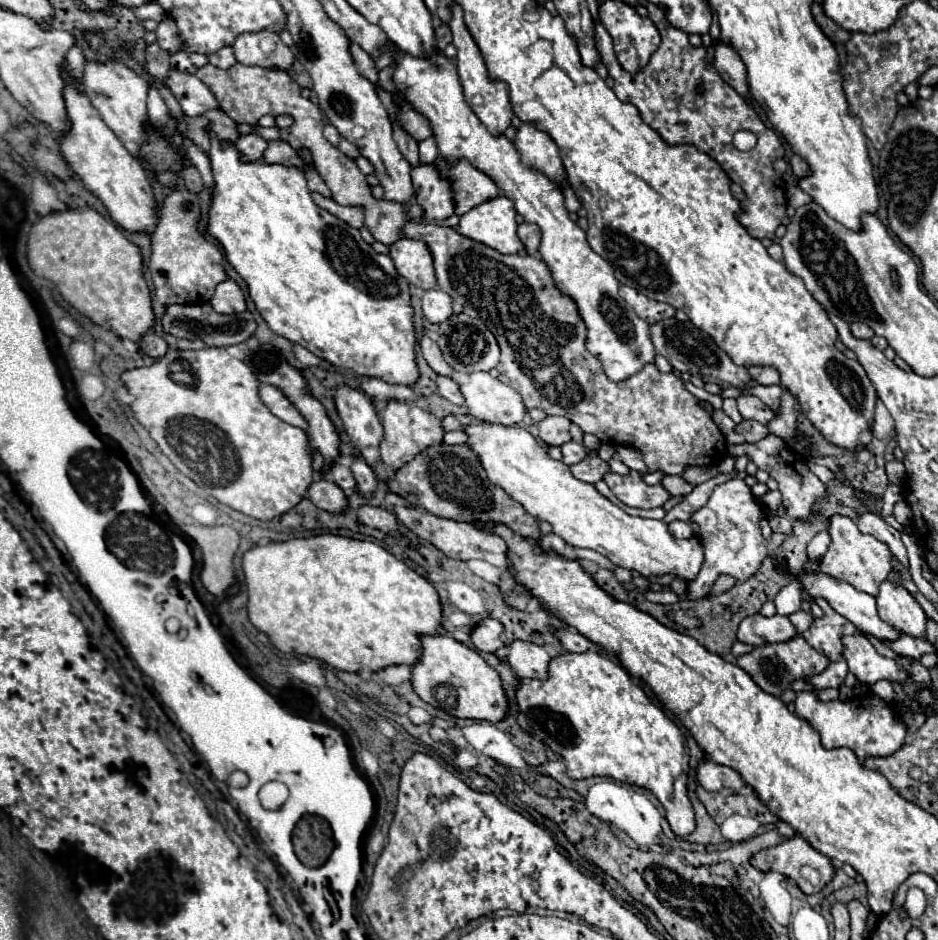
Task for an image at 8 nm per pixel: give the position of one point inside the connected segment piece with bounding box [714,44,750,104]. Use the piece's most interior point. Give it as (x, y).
(730, 67)

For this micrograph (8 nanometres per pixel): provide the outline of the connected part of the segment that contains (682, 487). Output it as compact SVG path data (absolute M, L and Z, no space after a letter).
M664 478L664 486L668 486L668 492L672 496L680 496L680 494L692 492L692 486L688 482L684 482L682 478Z

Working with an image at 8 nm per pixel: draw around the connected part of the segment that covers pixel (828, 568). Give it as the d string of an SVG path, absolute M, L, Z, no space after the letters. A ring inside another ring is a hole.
M836 516L832 518L828 532L832 536L832 544L828 546L826 554L822 556L822 560L818 562L820 572L838 578L842 582L852 584L856 590L866 592L870 596L878 596L878 586L890 578L892 574L892 552L888 550L888 546L868 534L860 534L860 530L856 528L854 520L844 518L844 516Z

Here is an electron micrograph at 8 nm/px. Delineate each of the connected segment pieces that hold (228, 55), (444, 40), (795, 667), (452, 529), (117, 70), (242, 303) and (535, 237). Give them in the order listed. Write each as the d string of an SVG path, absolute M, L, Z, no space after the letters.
M230 46L220 48L216 54L210 54L208 60L210 60L210 64L214 64L216 68L222 68L222 70L228 70L238 62L236 56L234 56L234 50Z
M444 24L444 26L438 26L436 28L436 46L440 48L440 50L444 50L448 44L452 42L452 32L450 32L450 28Z
M792 638L792 642L780 642L780 644L766 644L766 646L758 646L754 652L750 654L744 654L736 660L736 664L746 670L752 680L762 688L766 690L768 694L774 694L774 696L780 696L796 678L804 678L804 676L814 676L814 674L820 674L828 668L830 660L814 650L812 646L808 646L808 642L804 642L804 638Z
M396 506L396 516L418 538L428 540L430 544L434 544L438 550L442 550L450 558L458 558L458 560L478 558L478 560L486 560L494 566L504 566L504 568L508 568L508 564L510 564L508 544L504 542L504 538L500 538L496 534L490 534L486 530L478 530L476 526L468 526L464 522L452 522L452 520L446 520L446 518L436 518L434 514L428 514L426 510L420 510L420 508Z
M90 60L84 66L84 86L86 86L86 94L92 102L92 106L98 110L100 118L110 126L110 130L120 138L120 142L124 144L124 148L138 156L138 148L144 142L144 124L148 122L148 114L146 114L146 96L148 96L148 82L142 80L138 74L134 74L130 68L126 68L124 64L116 62L116 60L108 60L108 62L96 62Z
M224 280L216 286L216 294L210 300L212 308L220 314L238 314L246 310L246 298L234 280Z
M524 222L524 224L518 226L518 234L520 234L520 238L522 238L526 250L528 250L530 254L534 254L534 252L538 250L538 246L540 246L540 238L542 238L540 228L538 228L536 224Z

